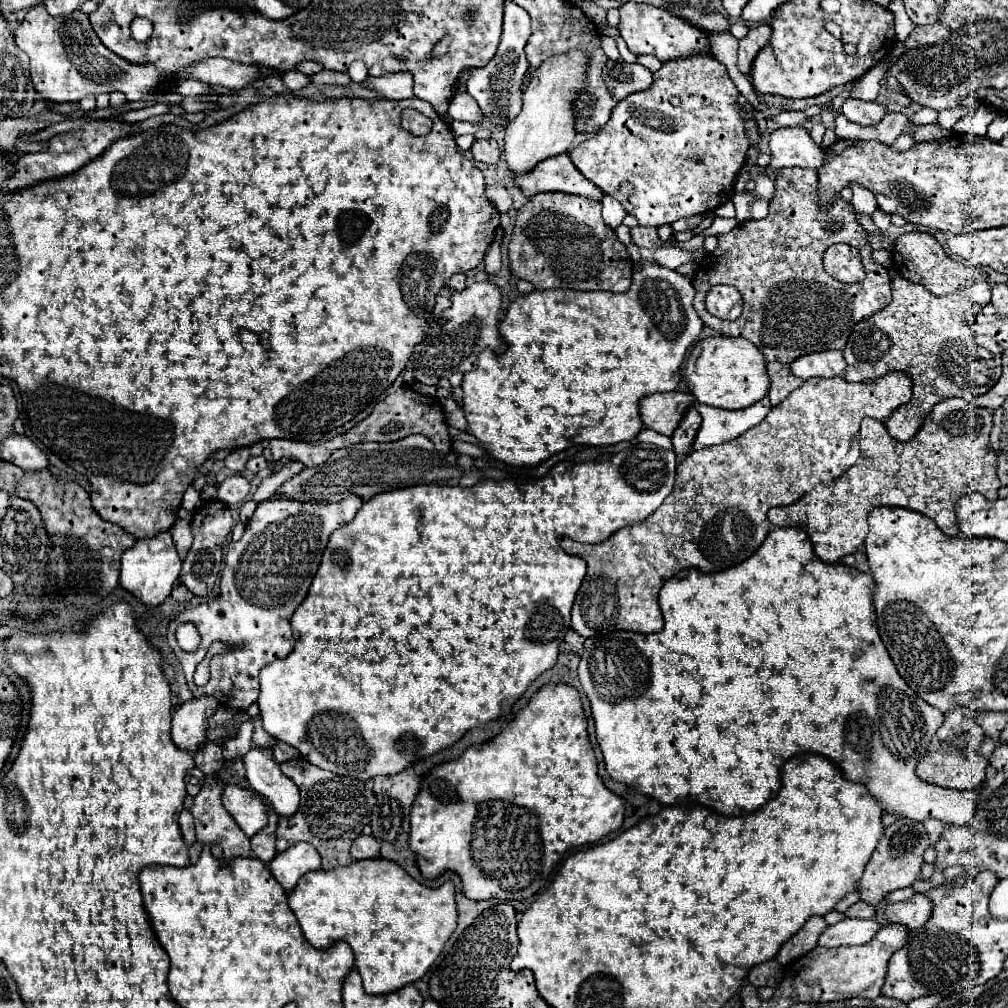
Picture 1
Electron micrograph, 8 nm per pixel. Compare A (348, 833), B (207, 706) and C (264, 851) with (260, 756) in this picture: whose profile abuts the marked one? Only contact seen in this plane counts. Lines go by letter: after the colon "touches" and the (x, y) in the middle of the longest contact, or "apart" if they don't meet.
A: touches (297, 789)
B: apart
C: touches (275, 811)

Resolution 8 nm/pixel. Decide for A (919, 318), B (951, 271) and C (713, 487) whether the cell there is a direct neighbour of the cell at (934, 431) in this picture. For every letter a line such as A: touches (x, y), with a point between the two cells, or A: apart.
A: touches (923, 420)
B: apart
C: touches (831, 480)

